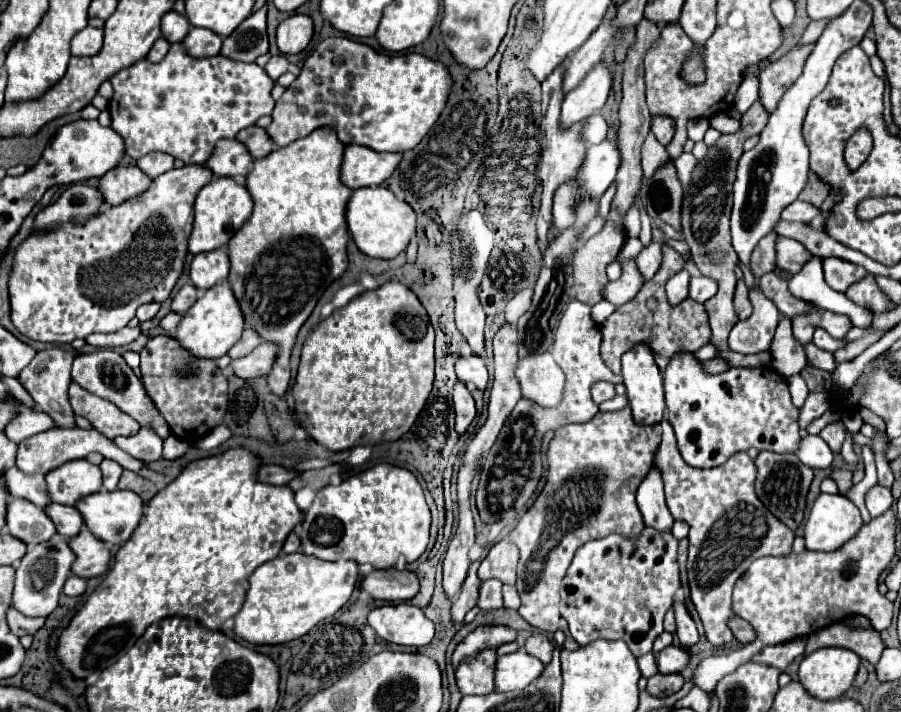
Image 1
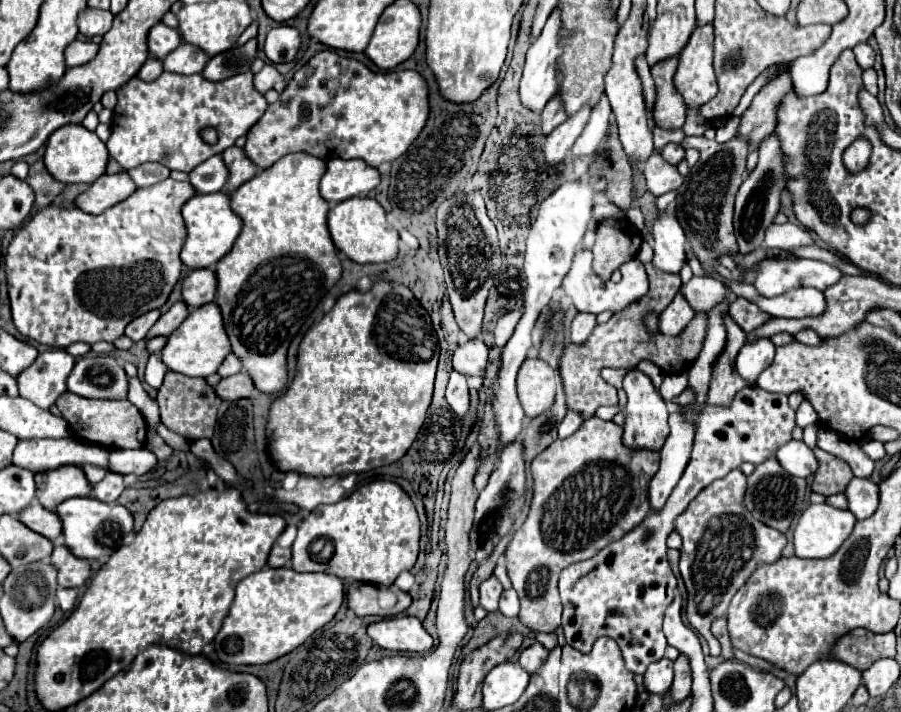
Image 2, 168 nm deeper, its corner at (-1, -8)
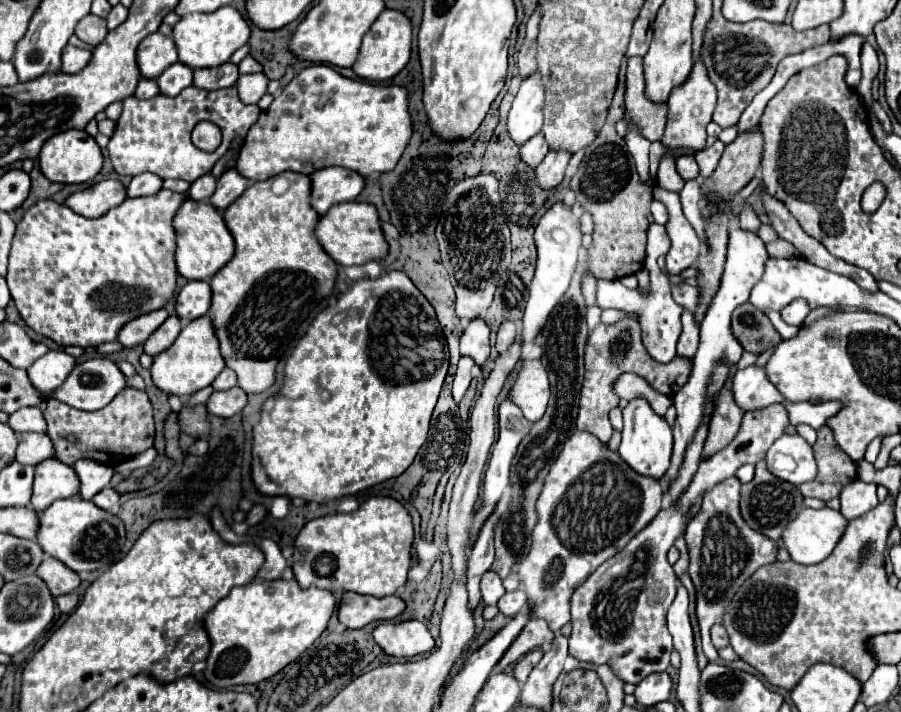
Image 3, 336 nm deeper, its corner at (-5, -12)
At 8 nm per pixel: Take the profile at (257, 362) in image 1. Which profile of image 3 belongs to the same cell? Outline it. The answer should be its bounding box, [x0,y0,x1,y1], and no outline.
[207,386,247,418]

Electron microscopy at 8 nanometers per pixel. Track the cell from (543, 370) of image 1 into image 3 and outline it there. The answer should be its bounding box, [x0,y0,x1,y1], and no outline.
[511,360,549,422]

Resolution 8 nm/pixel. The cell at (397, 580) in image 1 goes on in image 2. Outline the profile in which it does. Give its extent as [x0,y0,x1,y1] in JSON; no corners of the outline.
[347,584,411,618]

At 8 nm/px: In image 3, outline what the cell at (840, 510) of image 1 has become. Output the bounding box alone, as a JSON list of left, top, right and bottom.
[783,508,849,564]

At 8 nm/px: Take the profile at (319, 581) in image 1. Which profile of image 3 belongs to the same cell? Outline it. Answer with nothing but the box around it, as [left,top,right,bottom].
[203,580,337,690]

